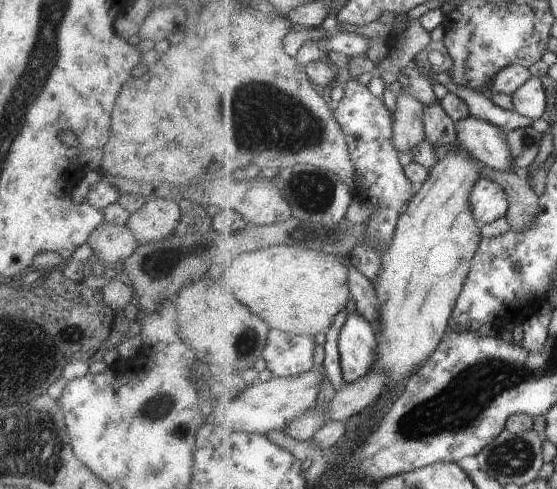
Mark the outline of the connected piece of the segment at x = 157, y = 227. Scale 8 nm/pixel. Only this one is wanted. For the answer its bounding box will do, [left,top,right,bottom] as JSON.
[129,197,181,245]

